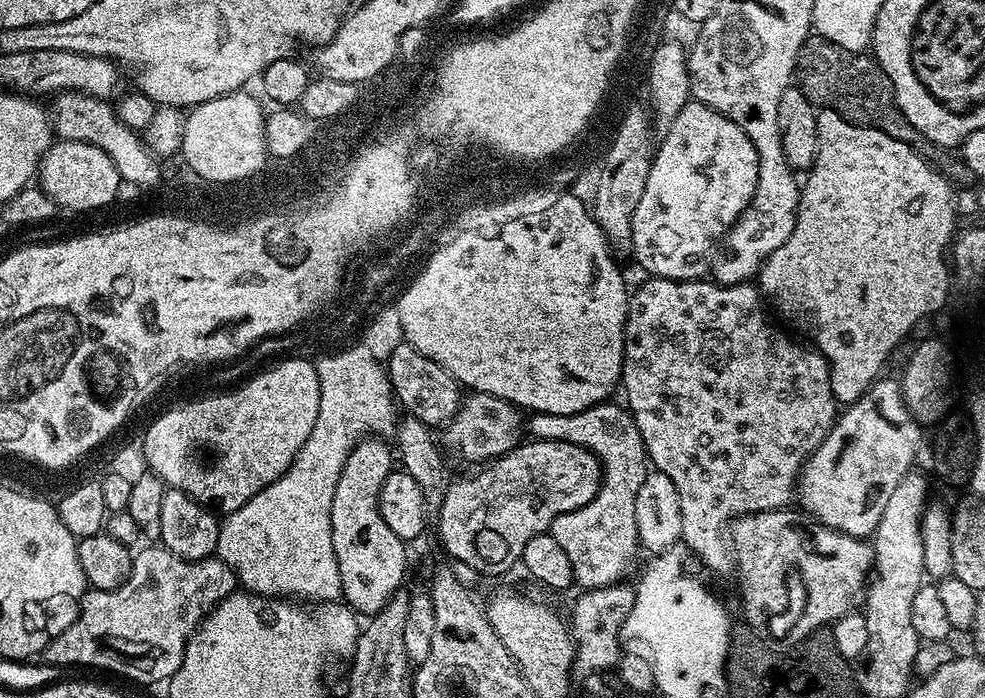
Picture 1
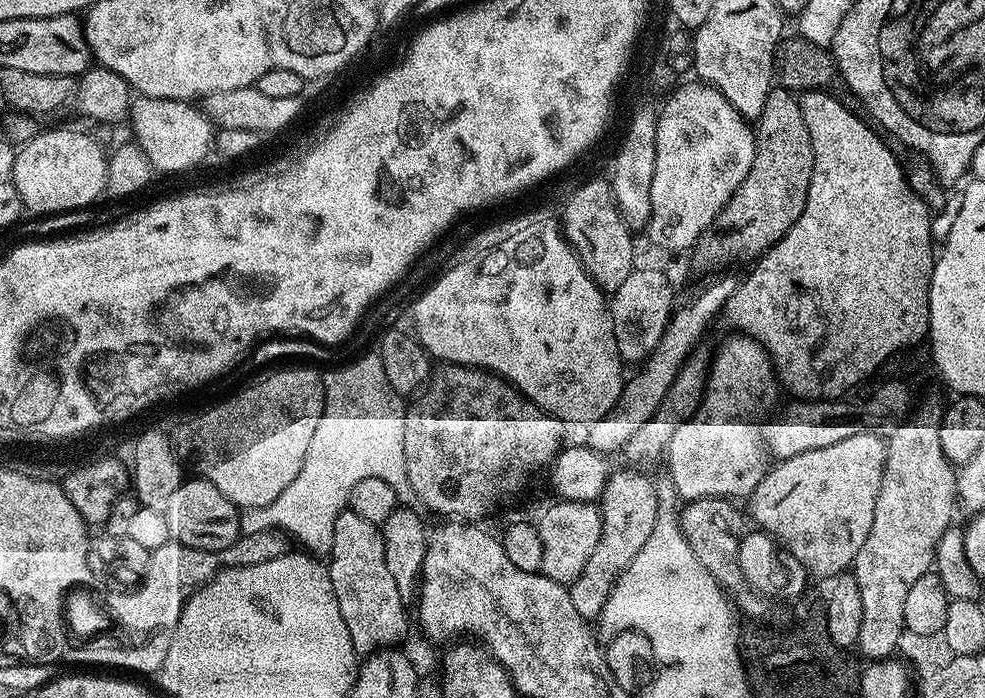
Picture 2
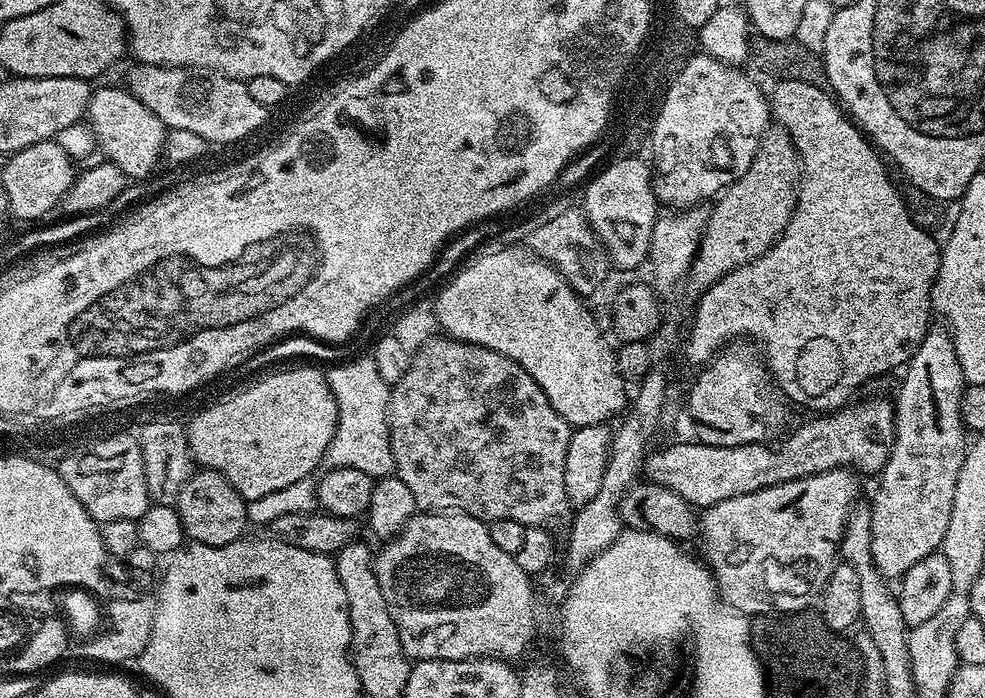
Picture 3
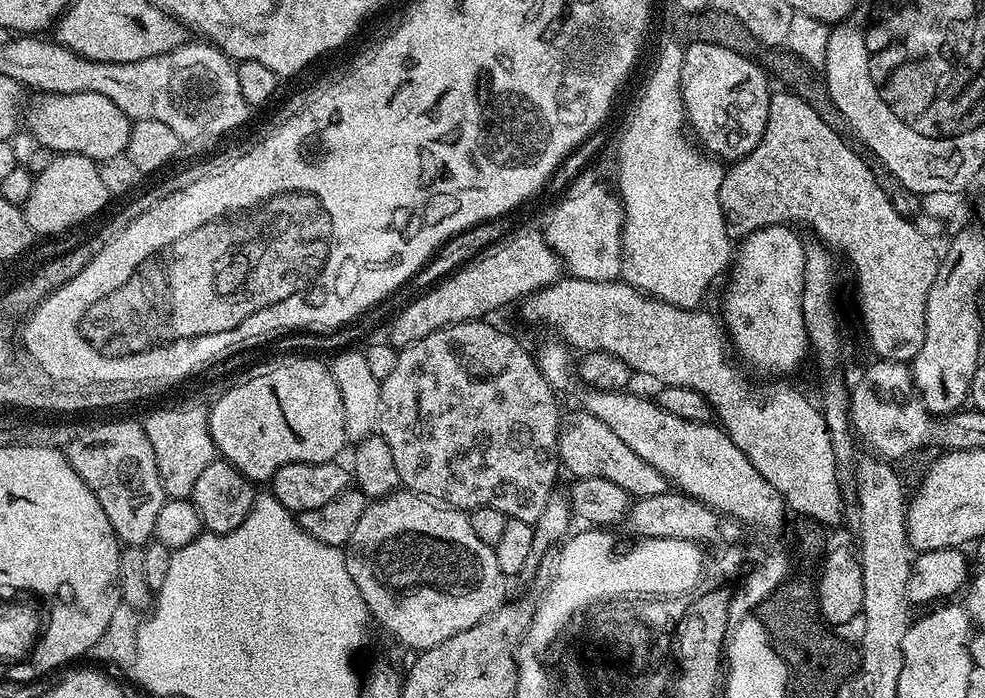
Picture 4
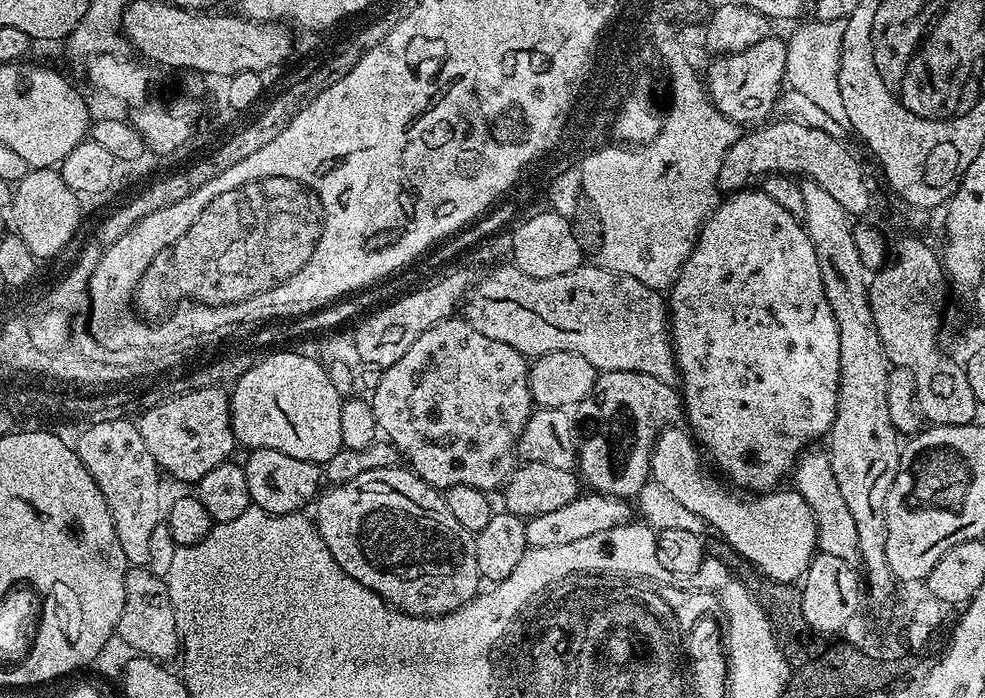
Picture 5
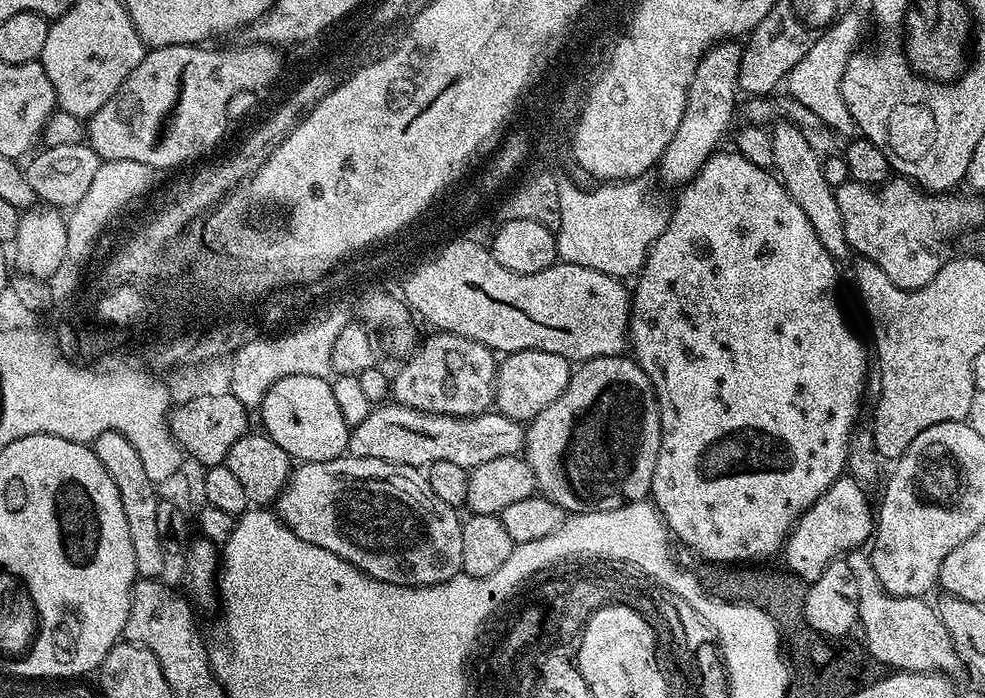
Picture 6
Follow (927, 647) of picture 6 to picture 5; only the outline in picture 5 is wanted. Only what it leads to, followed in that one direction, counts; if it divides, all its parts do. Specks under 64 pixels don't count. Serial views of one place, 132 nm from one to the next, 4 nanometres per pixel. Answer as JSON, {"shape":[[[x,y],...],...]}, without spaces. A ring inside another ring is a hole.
{"shape":[[[808,450],[797,459],[794,469],[796,476],[795,491],[810,502],[810,508],[816,515],[816,546],[819,551],[834,554],[834,558],[842,558],[842,562],[853,566],[860,564],[858,550],[858,530],[854,526],[854,517],[842,498],[842,490],[838,490],[838,482],[834,482],[834,470],[828,461],[827,451]]]}

